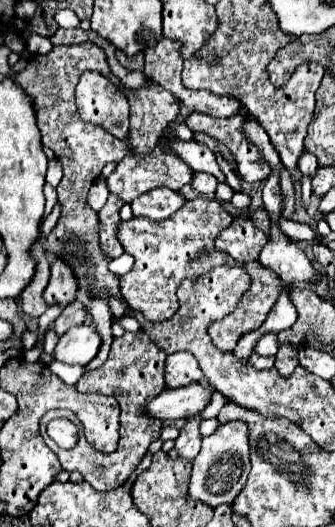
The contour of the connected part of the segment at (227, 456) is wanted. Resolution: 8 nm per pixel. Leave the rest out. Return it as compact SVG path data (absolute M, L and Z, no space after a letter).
M230 421L224 427L218 427L210 437L202 439L202 449L194 459L192 479L188 493L192 499L202 501L210 507L218 507L222 503L232 503L234 497L246 483L250 473L250 459L248 459L248 429L242 421Z

